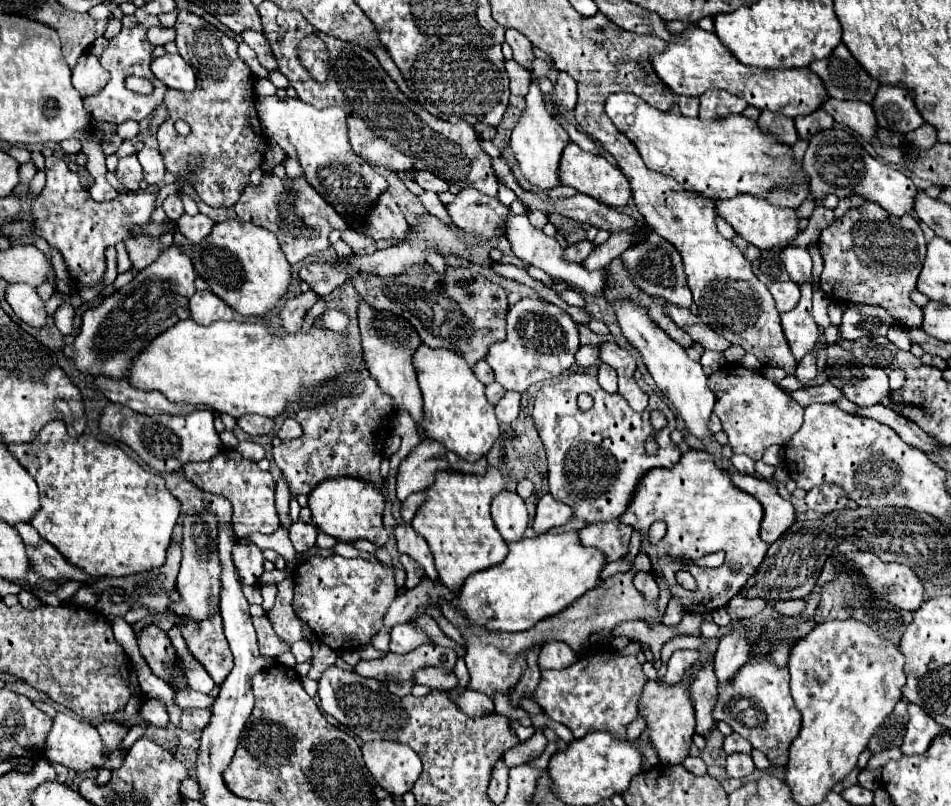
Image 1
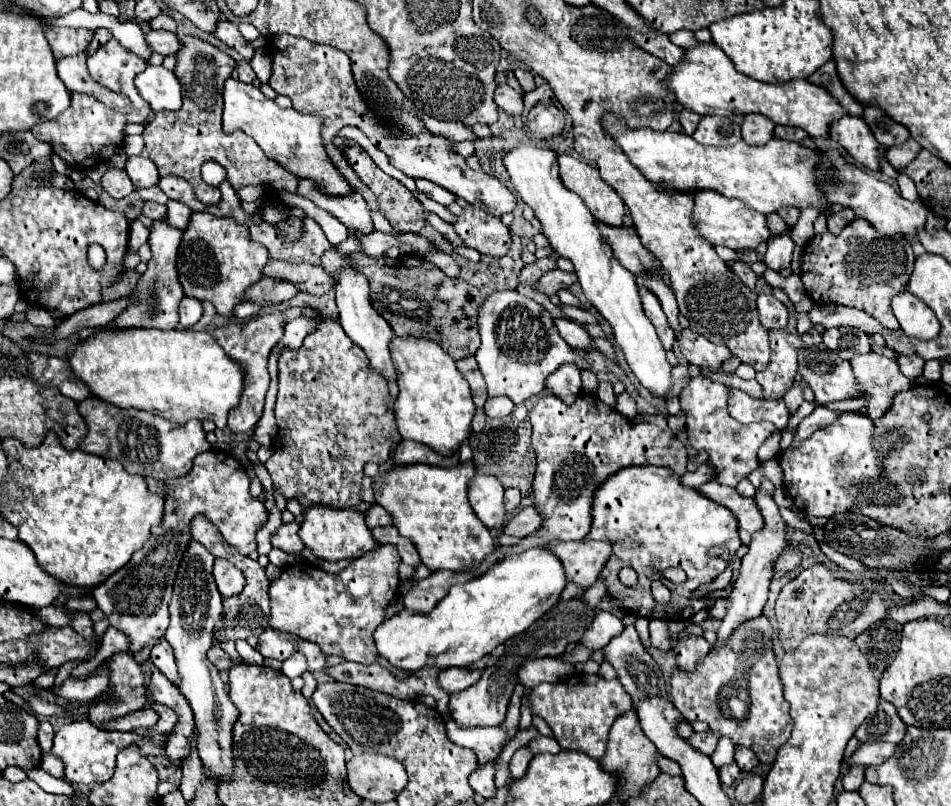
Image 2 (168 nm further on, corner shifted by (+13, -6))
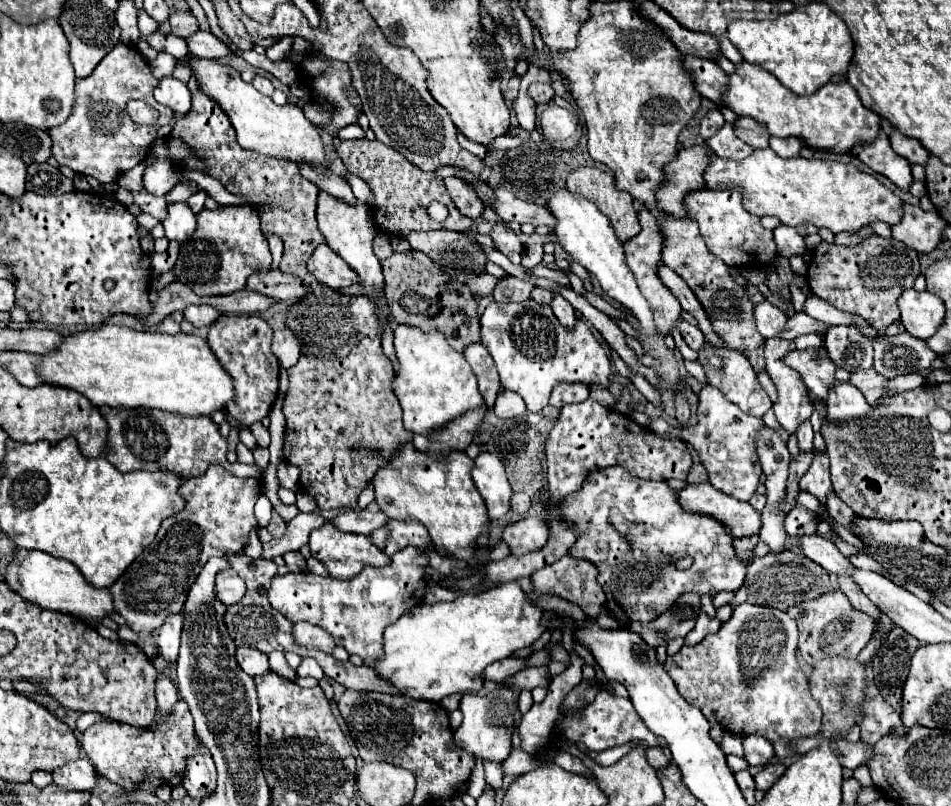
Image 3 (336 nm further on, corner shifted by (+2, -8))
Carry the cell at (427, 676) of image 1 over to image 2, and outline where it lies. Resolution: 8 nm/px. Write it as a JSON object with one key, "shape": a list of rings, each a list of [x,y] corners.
{"shape":[[[446,668],[438,674],[438,684],[446,694],[454,694],[460,692],[464,688],[468,688],[470,684],[474,684],[480,676],[480,670],[466,670],[466,668]]]}

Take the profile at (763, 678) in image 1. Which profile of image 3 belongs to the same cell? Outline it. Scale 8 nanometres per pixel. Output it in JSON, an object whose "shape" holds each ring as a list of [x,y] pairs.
{"shape":[[[737,604],[731,618],[721,624],[717,634],[709,634],[697,646],[683,646],[677,654],[667,656],[663,666],[673,678],[679,694],[691,706],[697,706],[709,722],[719,722],[725,732],[733,732],[735,736],[765,736],[773,742],[775,756],[783,760],[791,756],[791,740],[817,734],[821,726],[821,708],[809,694],[809,678],[801,670],[795,654],[797,624],[787,612],[759,604]]]}

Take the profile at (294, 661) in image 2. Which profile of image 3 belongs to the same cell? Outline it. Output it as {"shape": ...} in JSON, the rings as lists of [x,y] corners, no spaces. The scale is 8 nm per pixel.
{"shape":[[[303,658],[303,662],[297,668],[297,676],[313,676],[313,678],[321,680],[325,674],[323,674],[321,666],[313,658]]]}

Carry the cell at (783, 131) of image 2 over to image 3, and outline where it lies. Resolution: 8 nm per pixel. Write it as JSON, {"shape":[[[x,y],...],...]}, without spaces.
{"shape":[[[771,136],[769,138],[769,148],[771,150],[775,150],[779,156],[783,156],[783,158],[793,158],[793,156],[797,156],[799,154],[799,150],[801,150],[801,140],[799,138],[777,138],[777,136]]]}

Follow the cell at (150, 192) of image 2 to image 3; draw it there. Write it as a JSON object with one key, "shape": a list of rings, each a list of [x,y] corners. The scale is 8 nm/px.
{"shape":[[[179,182],[167,196],[165,196],[165,200],[167,202],[181,202],[181,200],[187,200],[189,196],[193,194],[193,182]]]}

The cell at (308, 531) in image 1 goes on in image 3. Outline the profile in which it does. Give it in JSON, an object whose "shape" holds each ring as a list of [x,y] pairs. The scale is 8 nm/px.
{"shape":[[[299,512],[291,522],[287,522],[287,530],[281,538],[273,538],[271,542],[263,544],[261,558],[271,560],[275,556],[283,556],[289,550],[299,550],[309,542],[309,534],[315,528],[321,528],[325,518],[319,512]]]}

